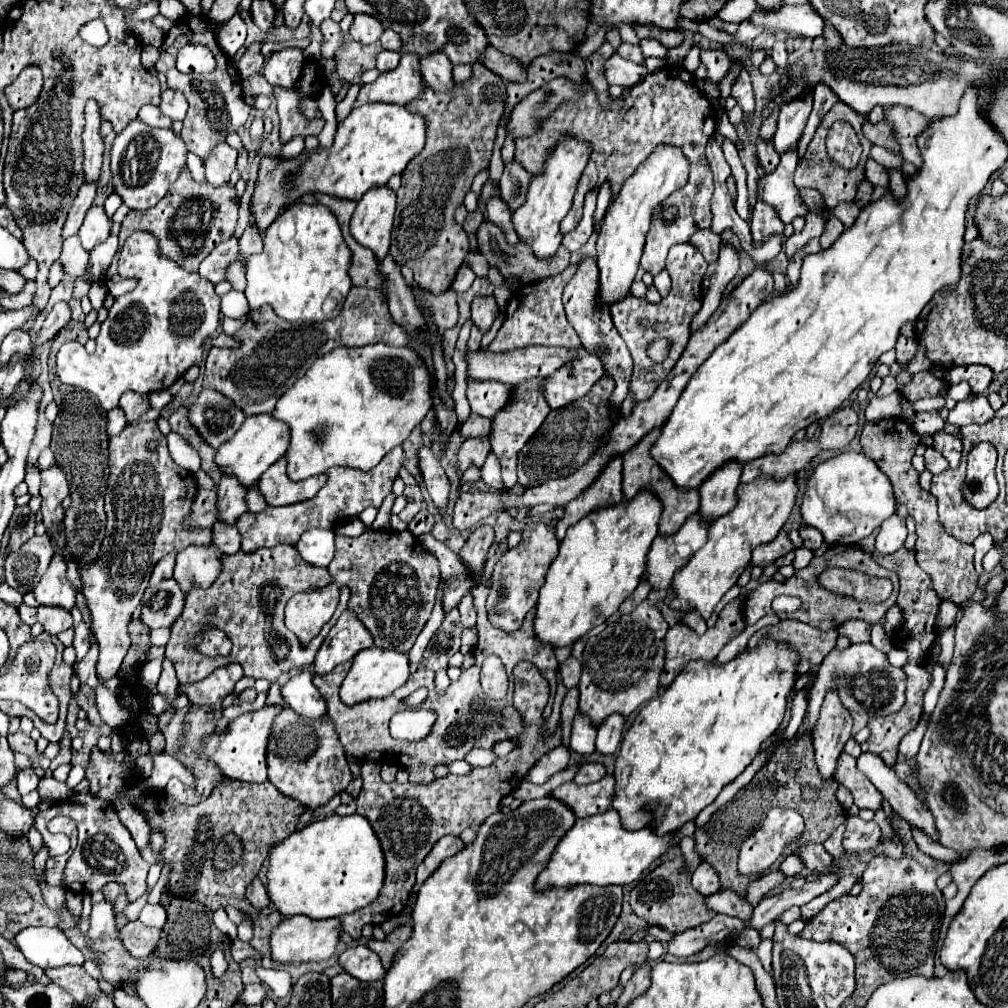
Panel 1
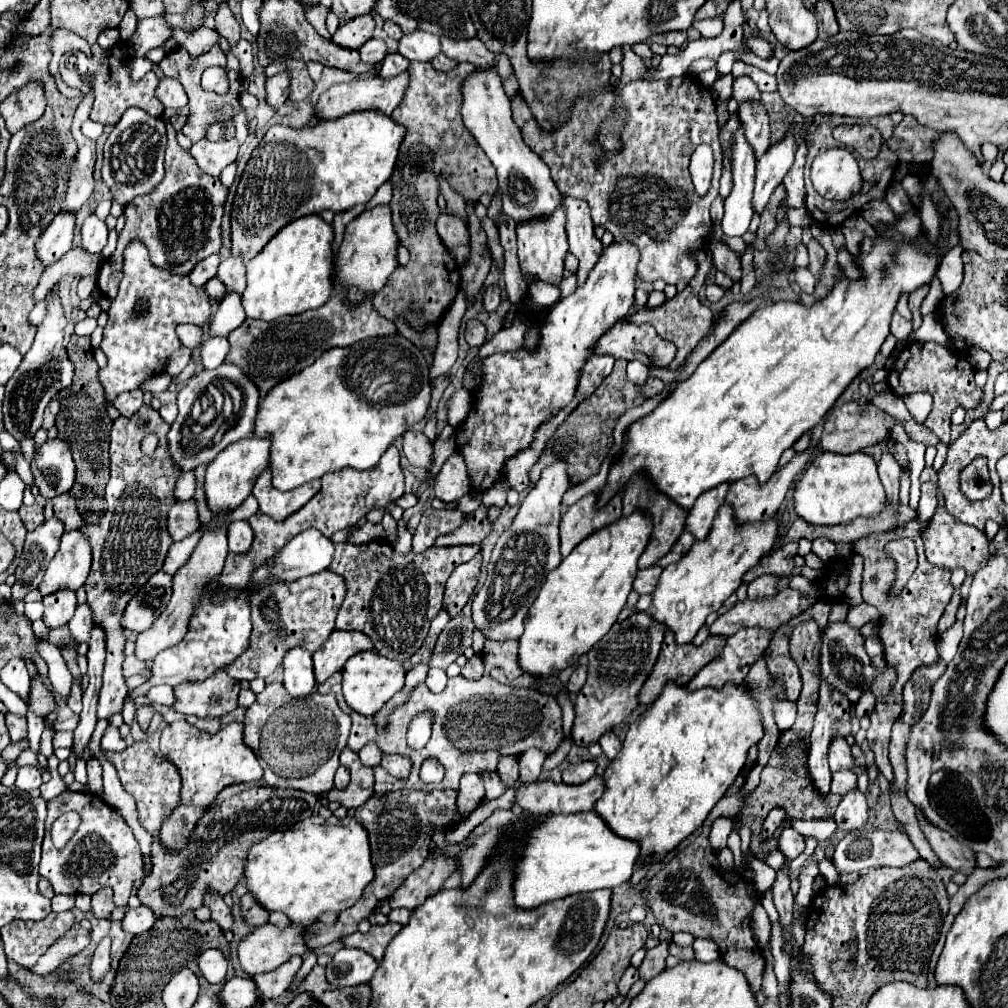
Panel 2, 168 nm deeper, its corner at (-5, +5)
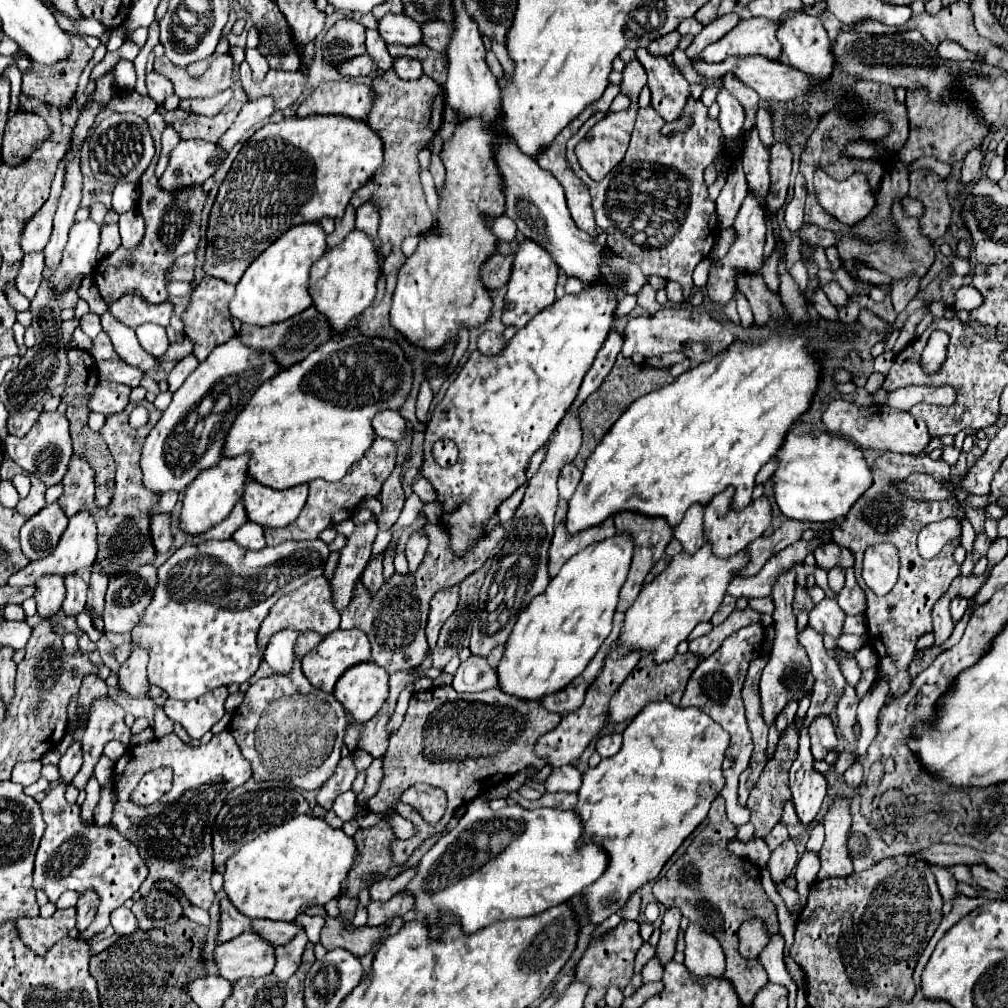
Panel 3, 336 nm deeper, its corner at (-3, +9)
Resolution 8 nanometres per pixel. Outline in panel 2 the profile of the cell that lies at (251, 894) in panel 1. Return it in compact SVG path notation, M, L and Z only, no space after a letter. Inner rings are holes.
M243 894L241 900L241 918L245 920L247 926L263 926L269 920L269 912L265 908L259 908L255 900L251 900L251 894Z

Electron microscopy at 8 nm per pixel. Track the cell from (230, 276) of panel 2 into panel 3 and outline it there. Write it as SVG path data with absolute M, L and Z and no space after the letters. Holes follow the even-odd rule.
M205 276L191 294L191 302L183 314L183 322L185 322L185 334L195 342L193 354L199 360L205 360L215 346L235 336L235 330L229 322L229 302L233 294L235 294L235 284L225 284L225 280L217 280L213 276Z

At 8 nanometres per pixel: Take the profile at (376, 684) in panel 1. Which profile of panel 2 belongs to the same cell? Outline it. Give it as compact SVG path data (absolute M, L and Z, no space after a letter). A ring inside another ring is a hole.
M359 652L347 660L343 668L343 696L345 702L363 716L373 716L383 708L383 704L393 698L395 692L403 688L405 672L403 666L397 660L387 660L381 656L375 656L375 652Z

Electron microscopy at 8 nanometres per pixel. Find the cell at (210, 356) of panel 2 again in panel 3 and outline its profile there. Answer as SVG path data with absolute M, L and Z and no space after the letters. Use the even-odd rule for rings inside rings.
M191 354L185 356L183 360L179 360L177 366L169 374L169 392L175 392L197 366L199 366L199 360L195 360Z

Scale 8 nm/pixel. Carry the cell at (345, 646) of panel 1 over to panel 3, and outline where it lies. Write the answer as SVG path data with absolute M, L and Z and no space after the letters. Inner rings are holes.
M337 630L337 632L331 632L329 636L325 636L321 640L321 644L317 644L317 648L313 648L313 652L307 652L303 656L303 674L307 676L307 680L313 686L317 686L325 692L333 692L335 682L347 668L351 668L353 664L359 664L359 662L369 662L369 660L371 660L371 644L369 644L369 638L365 636L365 632Z

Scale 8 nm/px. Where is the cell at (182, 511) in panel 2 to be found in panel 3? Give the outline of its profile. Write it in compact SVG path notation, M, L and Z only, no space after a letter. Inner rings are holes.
M157 514L151 518L151 536L153 536L153 544L157 548L157 554L163 554L173 546L171 514Z

